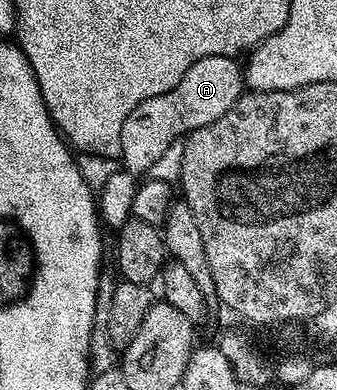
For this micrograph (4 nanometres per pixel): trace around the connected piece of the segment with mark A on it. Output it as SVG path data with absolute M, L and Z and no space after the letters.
M208 55L203 57L203 61L195 61L195 65L191 65L191 69L187 69L187 73L183 73L183 81L179 81L179 85L175 85L175 89L171 89L159 97L151 97L151 101L143 101L143 105L131 109L127 121L123 121L119 159L124 170L130 171L136 177L144 176L172 142L190 135L191 132L203 125L211 125L211 121L219 121L219 117L223 117L223 113L227 113L227 109L231 109L231 105L235 105L235 101L246 90L246 87L242 64L234 56Z

